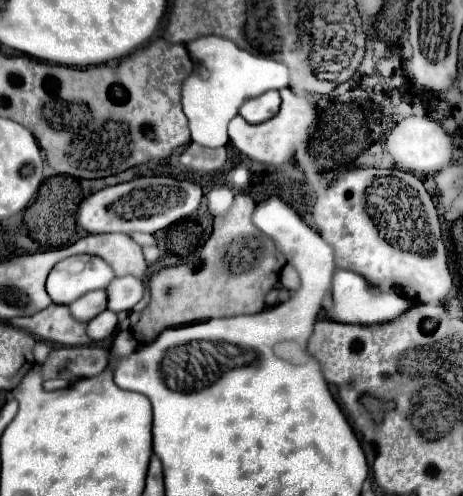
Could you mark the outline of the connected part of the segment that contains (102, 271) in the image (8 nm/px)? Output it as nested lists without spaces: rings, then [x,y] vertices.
[[[71,256],[61,260],[47,278],[47,294],[55,304],[71,304],[91,290],[109,286],[113,270],[99,256]]]

